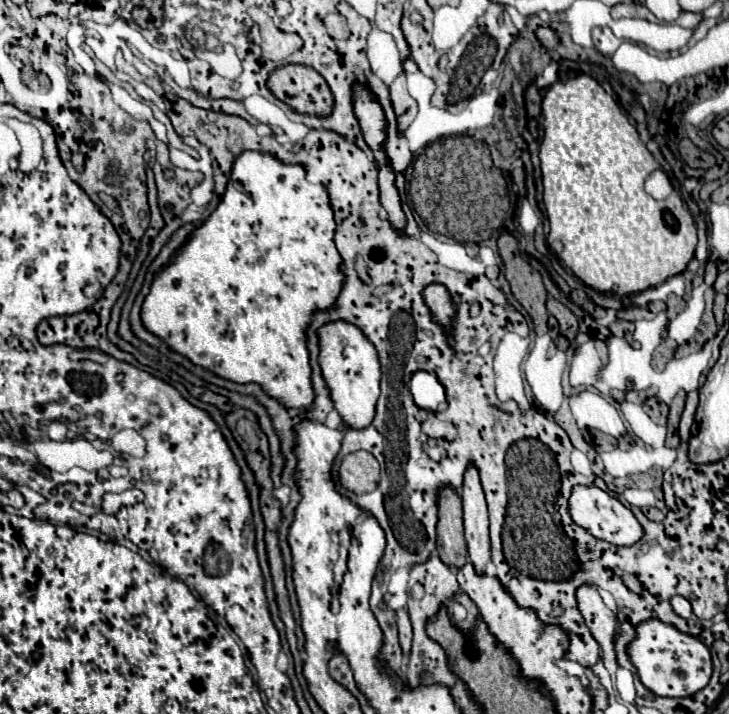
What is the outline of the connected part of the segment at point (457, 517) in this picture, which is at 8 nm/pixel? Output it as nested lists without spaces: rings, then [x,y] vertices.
[[[440,489],[436,551],[438,557],[452,569],[464,567],[468,557],[462,527],[462,499],[454,489]]]

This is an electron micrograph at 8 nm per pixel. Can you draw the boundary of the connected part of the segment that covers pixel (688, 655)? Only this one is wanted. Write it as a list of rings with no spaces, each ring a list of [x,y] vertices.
[[[646,619],[636,625],[636,637],[626,645],[626,651],[642,685],[658,697],[690,697],[704,689],[712,677],[710,649],[700,639],[660,619]]]

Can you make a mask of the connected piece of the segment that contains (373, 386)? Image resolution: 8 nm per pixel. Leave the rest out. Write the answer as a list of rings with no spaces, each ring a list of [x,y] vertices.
[[[330,321],[324,323],[318,331],[318,363],[334,409],[340,413],[344,425],[354,425],[364,429],[372,423],[376,413],[376,401],[380,395],[380,363],[376,347],[364,337],[364,333],[348,321]]]

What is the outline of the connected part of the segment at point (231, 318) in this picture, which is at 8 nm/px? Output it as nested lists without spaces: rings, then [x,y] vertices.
[[[244,151],[234,163],[234,169],[232,169],[232,175],[228,181],[228,189],[226,189],[222,201],[218,203],[216,211],[192,233],[190,241],[174,255],[170,265],[156,275],[156,279],[150,287],[150,293],[144,301],[144,307],[142,307],[142,321],[144,321],[146,329],[152,331],[154,335],[162,337],[174,351],[182,353],[192,363],[202,365],[224,379],[230,379],[236,383],[254,381],[254,383],[262,385],[270,397],[278,399],[286,407],[294,407],[294,409],[306,407],[308,401],[312,401],[312,397],[314,397],[312,387],[310,387],[310,365],[308,365],[308,349],[306,349],[304,331],[310,325],[310,317],[316,309],[328,309],[336,303],[336,297],[338,297],[338,293],[342,289],[342,281],[344,281],[344,275],[340,273],[342,257],[338,255],[338,251],[334,247],[334,227],[336,225],[334,225],[334,215],[332,215],[332,209],[328,203],[328,193],[322,185],[308,183],[304,175],[306,175],[304,167],[300,167],[300,165],[286,165],[268,153]]]

